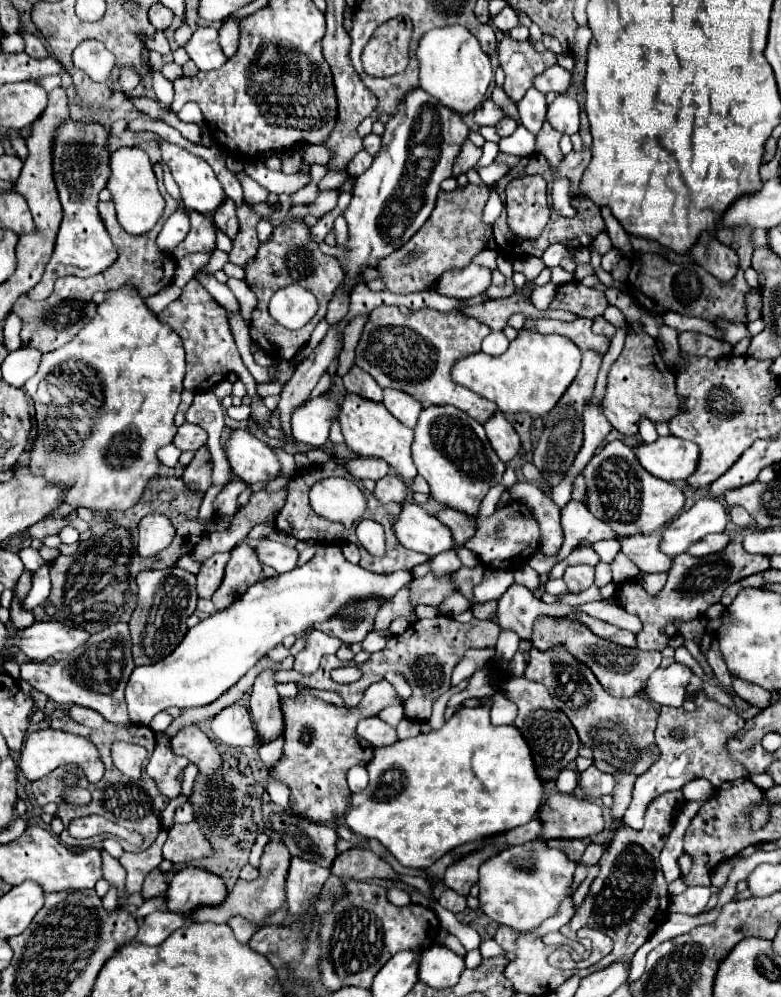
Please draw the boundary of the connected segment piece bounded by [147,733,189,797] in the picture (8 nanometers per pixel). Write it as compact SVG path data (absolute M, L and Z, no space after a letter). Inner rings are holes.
M159 733L159 745L155 747L149 765L147 765L147 775L157 783L159 791L167 797L177 797L181 791L179 775L185 771L189 761L185 757L177 757L171 751L169 739L165 733Z

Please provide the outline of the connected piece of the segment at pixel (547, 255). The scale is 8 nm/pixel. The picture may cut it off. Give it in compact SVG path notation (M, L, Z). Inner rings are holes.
M551 245L545 253L543 253L543 263L545 263L545 267L557 267L559 265L559 261L565 257L565 255L569 255L569 251L567 251L567 247L565 245Z

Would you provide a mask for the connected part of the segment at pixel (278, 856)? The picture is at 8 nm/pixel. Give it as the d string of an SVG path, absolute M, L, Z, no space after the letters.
M273 831L269 835L269 843L265 847L265 853L261 857L261 867L259 867L259 877L251 883L251 885L235 885L233 893L219 905L219 907L203 907L199 911L193 911L191 915L191 921L199 921L199 923L205 923L205 921L211 921L211 923L227 923L229 917L233 915L241 915L245 917L247 921L259 925L263 923L269 913L275 913L283 903L285 903L285 879L287 879L287 869L289 869L289 863L291 863L291 855L281 839L281 833Z

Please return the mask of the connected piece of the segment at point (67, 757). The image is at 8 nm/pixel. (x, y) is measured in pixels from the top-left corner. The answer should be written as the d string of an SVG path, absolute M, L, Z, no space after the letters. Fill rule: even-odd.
M51 727L41 729L41 731L33 731L33 733L27 735L23 751L21 751L21 761L19 761L19 767L21 767L23 775L27 777L27 781L37 781L37 779L45 777L47 773L51 773L53 769L57 769L61 765L77 765L77 767L81 767L83 773L85 773L85 779L89 783L97 783L105 773L105 765L103 765L103 761L99 757L97 747L85 737L65 733L65 731L57 731L57 729L51 729Z

